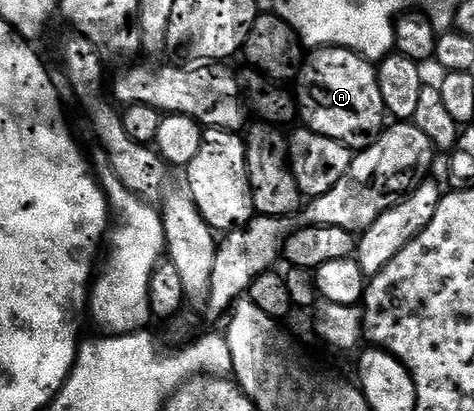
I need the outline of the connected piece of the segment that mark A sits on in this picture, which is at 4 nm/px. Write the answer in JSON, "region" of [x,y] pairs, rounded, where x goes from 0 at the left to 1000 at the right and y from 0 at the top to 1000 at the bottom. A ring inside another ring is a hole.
{"region":[[[703,112],[660,119],[639,144],[637,168],[629,175],[624,231],[635,299],[684,336],[717,345],[728,360],[768,363],[785,345],[793,345],[793,336],[816,309],[819,275],[810,258],[810,238],[802,231],[795,163],[768,144],[757,127]]]}

